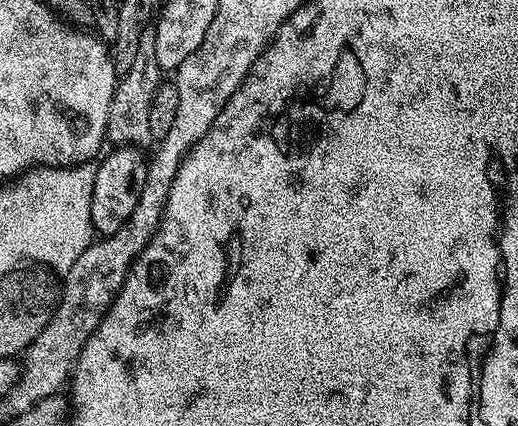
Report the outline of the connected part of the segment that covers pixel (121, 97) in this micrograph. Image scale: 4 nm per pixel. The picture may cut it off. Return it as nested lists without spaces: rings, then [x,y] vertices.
[[[147,22],[141,32],[139,45],[131,69],[123,74],[113,94],[112,108],[109,109],[106,137],[114,145],[142,147],[152,141],[150,136],[150,114],[155,92],[162,86],[165,71],[157,60],[157,36],[155,26]]]

